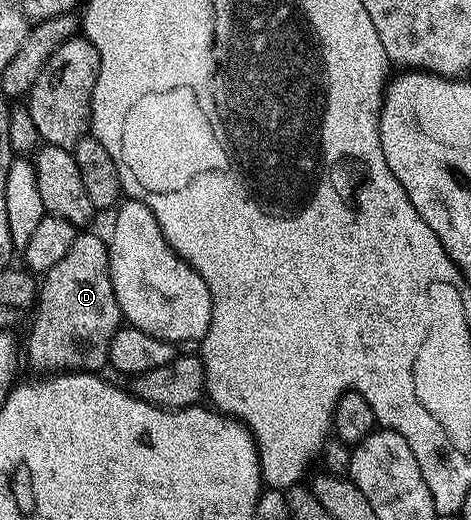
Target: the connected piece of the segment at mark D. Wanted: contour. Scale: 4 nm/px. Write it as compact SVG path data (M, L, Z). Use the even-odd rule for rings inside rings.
M82 232L72 240L72 248L68 248L68 252L64 252L64 257L56 264L52 264L52 268L46 271L40 282L38 291L38 301L36 303L36 311L38 310L38 319L30 326L30 335L24 340L24 358L30 361L30 366L42 376L49 376L55 372L98 372L101 366L107 365L110 356L110 345L112 344L112 336L116 336L116 332L123 325L124 319L120 312L120 304L116 304L116 292L112 288L112 276L110 275L110 252L108 242L105 237L97 238L94 234L86 234L90 232Z

